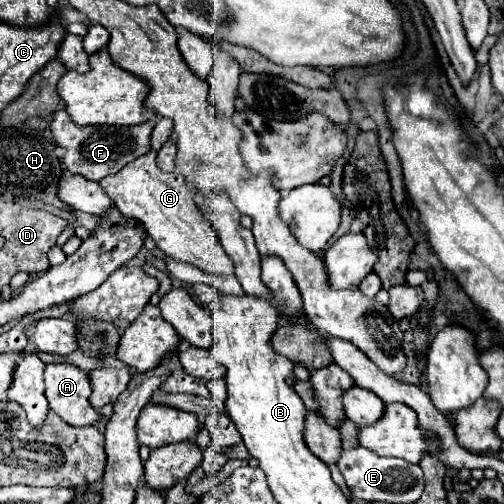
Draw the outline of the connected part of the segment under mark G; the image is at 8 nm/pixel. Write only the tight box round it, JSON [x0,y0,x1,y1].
[100,149,234,275]

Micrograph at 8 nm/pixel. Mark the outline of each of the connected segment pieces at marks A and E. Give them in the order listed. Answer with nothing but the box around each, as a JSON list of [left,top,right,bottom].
[[44,363,100,427],[338,447,424,503]]

